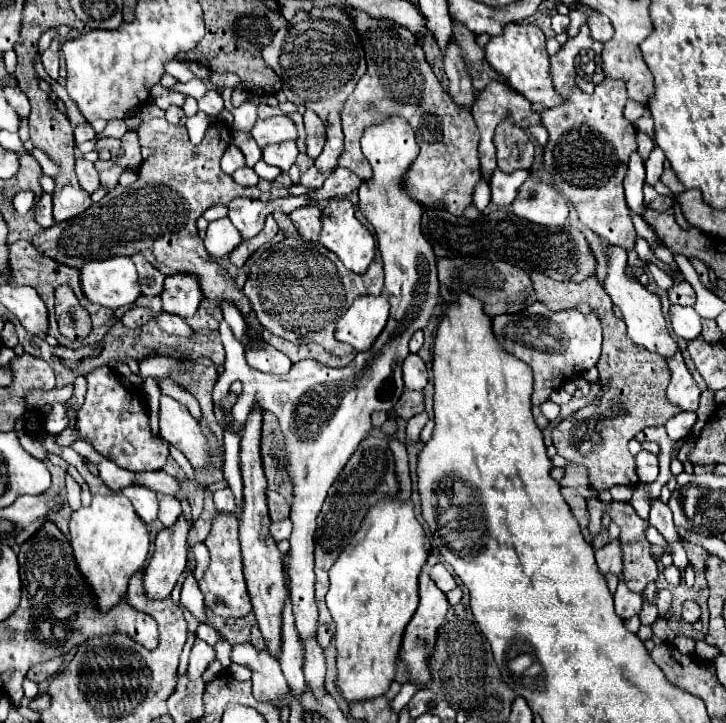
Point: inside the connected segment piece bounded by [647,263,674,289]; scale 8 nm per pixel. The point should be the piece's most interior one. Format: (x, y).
(663, 280)

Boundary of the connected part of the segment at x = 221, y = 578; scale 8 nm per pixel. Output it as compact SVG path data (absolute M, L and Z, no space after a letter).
M218 514L212 520L212 532L204 540L204 544L210 550L210 566L200 578L198 586L204 594L204 604L208 610L212 610L218 616L224 618L240 618L246 616L250 606L250 596L246 590L244 574L242 574L242 554L240 554L240 542L238 542L238 520L232 514Z

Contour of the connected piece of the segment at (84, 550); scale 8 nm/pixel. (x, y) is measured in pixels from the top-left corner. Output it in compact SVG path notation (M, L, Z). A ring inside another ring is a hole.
M96 494L92 496L90 506L82 506L72 512L70 518L70 534L72 534L72 548L76 562L80 564L80 572L92 584L100 608L112 608L120 596L126 594L128 580L144 568L150 540L148 530L142 518L134 512L130 500L120 494Z

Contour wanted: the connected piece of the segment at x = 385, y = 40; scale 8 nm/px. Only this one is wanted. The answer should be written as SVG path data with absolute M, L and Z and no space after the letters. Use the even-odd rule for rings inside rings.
M354 8L352 14L364 44L368 72L360 78L360 84L344 104L344 152L338 160L338 166L344 166L356 172L362 180L368 180L372 168L360 150L360 132L368 124L384 120L384 116L402 116L416 132L420 146L420 154L412 164L412 172L408 172L408 192L412 192L412 198L416 198L416 202L422 206L434 206L434 202L442 202L444 210L460 218L472 204L472 190L480 180L480 136L470 110L456 104L452 96L444 92L424 58L420 42L412 32L388 20L368 18L368 14Z

